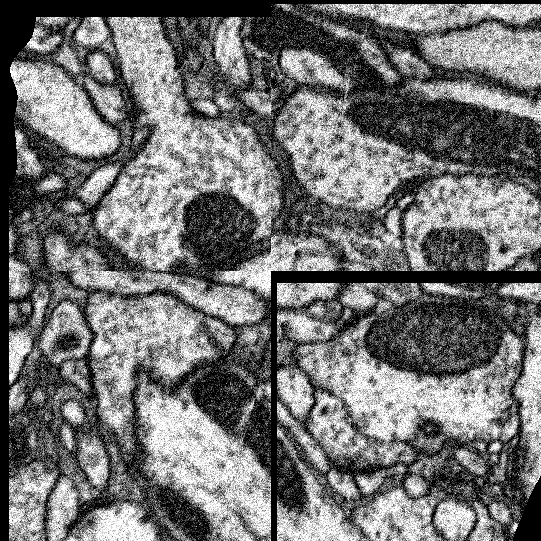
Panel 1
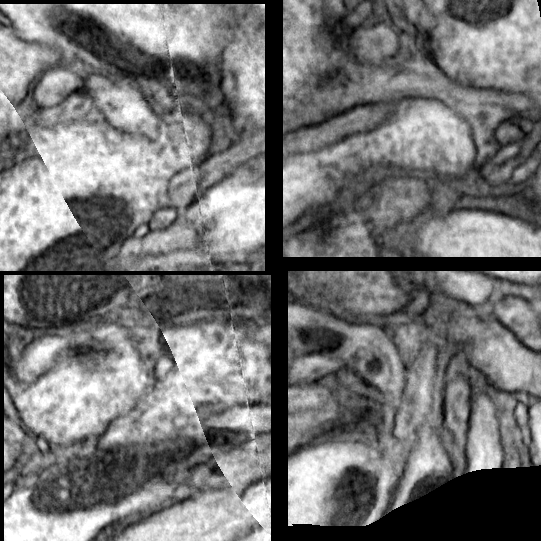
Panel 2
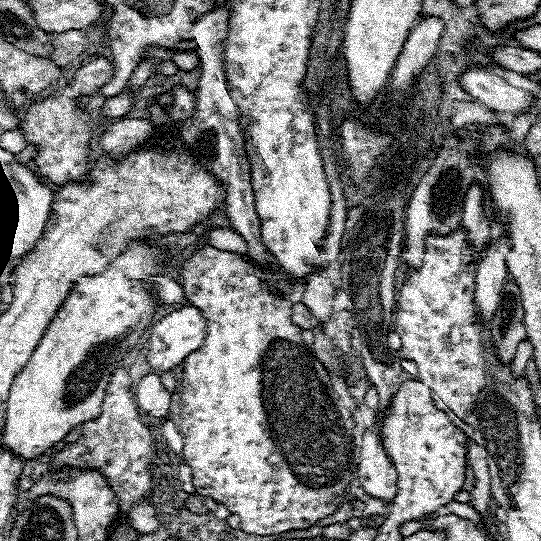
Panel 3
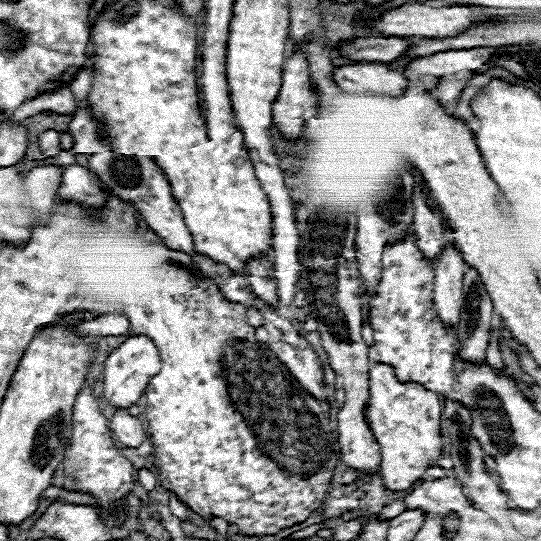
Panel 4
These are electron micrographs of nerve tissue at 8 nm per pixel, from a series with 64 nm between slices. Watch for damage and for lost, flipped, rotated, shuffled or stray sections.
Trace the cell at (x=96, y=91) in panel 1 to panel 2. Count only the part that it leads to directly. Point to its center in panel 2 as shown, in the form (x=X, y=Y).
(x=467, y=287)

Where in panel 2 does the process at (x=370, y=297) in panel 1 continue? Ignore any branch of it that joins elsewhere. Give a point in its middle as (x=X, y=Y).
(x=179, y=237)

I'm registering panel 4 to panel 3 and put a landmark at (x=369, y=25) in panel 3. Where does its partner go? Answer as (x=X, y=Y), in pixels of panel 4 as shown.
(x=247, y=43)

